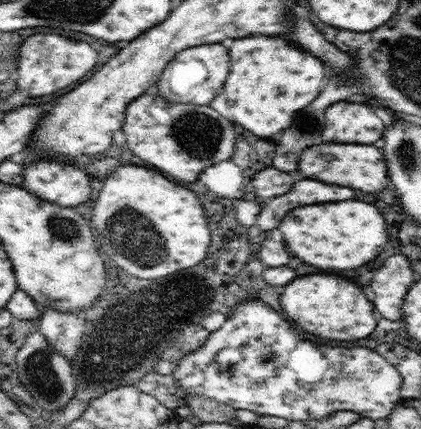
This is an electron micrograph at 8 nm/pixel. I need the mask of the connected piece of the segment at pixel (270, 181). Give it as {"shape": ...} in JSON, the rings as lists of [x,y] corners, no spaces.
{"shape":[[[275,167],[258,171],[251,180],[249,190],[252,190],[259,199],[271,199],[275,195],[287,193],[295,185],[295,177],[291,173],[283,173]]]}

